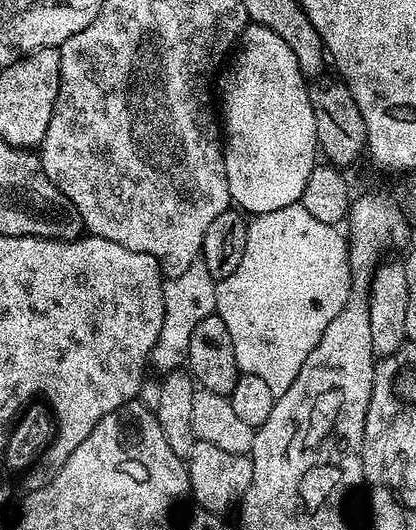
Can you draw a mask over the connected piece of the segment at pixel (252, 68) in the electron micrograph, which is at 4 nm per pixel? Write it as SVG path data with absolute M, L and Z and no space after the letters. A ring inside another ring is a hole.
M248 23L239 37L237 48L238 51L234 53L235 61L233 56L226 65L227 73L225 68L217 88L225 182L229 182L232 205L238 206L244 213L258 214L269 210L281 210L281 206L302 201L305 182L309 182L309 174L317 163L317 122L313 119L313 106L307 93L309 80L303 75L297 57L293 55L293 50L289 50L289 45L283 41L281 34L273 34L273 30L265 26Z

